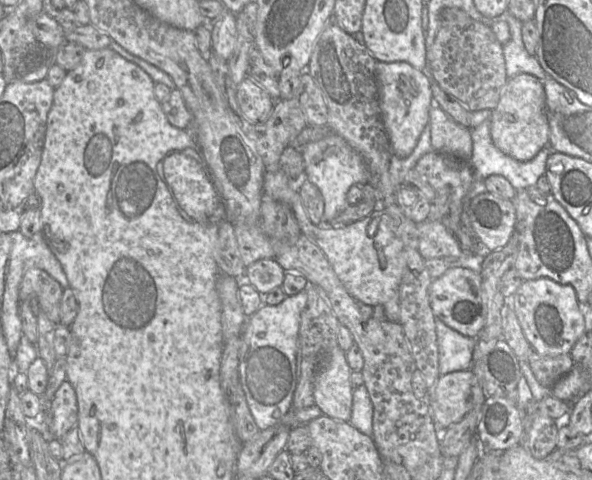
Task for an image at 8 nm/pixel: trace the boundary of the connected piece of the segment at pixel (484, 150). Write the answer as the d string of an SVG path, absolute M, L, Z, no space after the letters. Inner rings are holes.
M485 120L479 126L471 129L472 137L472 156L470 165L472 166L475 181L464 197L464 200L471 200L477 195L487 192L484 179L490 175L501 175L505 177L515 190L520 190L527 187L535 186L539 177L545 174L546 162L549 155L553 151L549 146L546 146L531 160L520 162L500 151L492 142L490 135L490 120Z

